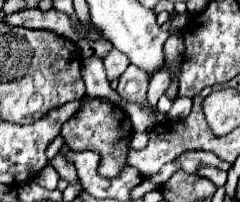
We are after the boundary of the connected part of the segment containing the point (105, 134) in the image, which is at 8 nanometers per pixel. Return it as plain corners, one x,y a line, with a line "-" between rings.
85,98
83,108
63,124
61,136
69,150
93,150
101,156
97,172
103,178
117,178
127,168
129,138
133,138
133,126
129,116
115,104
101,104
97,98

